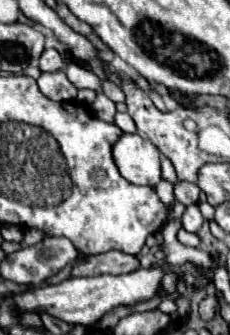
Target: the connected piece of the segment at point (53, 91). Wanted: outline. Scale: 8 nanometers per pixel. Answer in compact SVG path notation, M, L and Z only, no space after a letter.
M62 70L44 72L36 82L40 84L38 88L44 92L44 96L48 96L56 102L70 102L76 98L76 92L78 92Z

